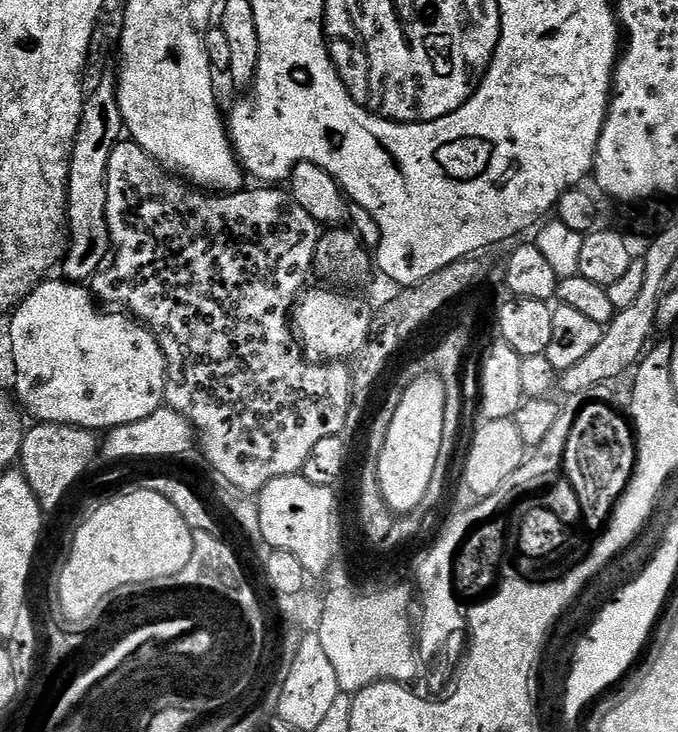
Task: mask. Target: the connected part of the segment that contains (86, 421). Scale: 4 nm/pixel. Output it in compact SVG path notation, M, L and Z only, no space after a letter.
M52 279L39 284L10 316L16 363L14 392L23 411L36 422L73 424L89 430L111 430L154 414L164 404L168 378L166 358L155 332L120 312L103 312L83 283Z

